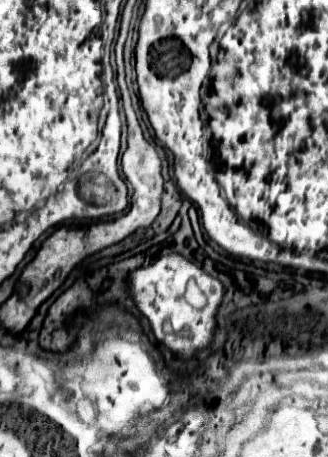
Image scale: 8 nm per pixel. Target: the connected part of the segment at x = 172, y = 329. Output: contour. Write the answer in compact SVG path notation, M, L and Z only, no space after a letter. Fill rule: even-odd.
M170 254L170 256L160 258L152 266L134 270L130 274L130 290L132 290L132 298L138 306L138 310L144 316L148 316L154 336L160 342L164 342L172 352L188 358L198 348L204 348L210 344L212 330L216 326L214 314L224 296L224 288L216 278L208 276L206 272L202 272L198 266L188 262L180 254ZM190 280L194 280L196 286L200 288L200 292L206 296L208 304L204 308L194 308L184 300L184 292L186 292L186 286Z

